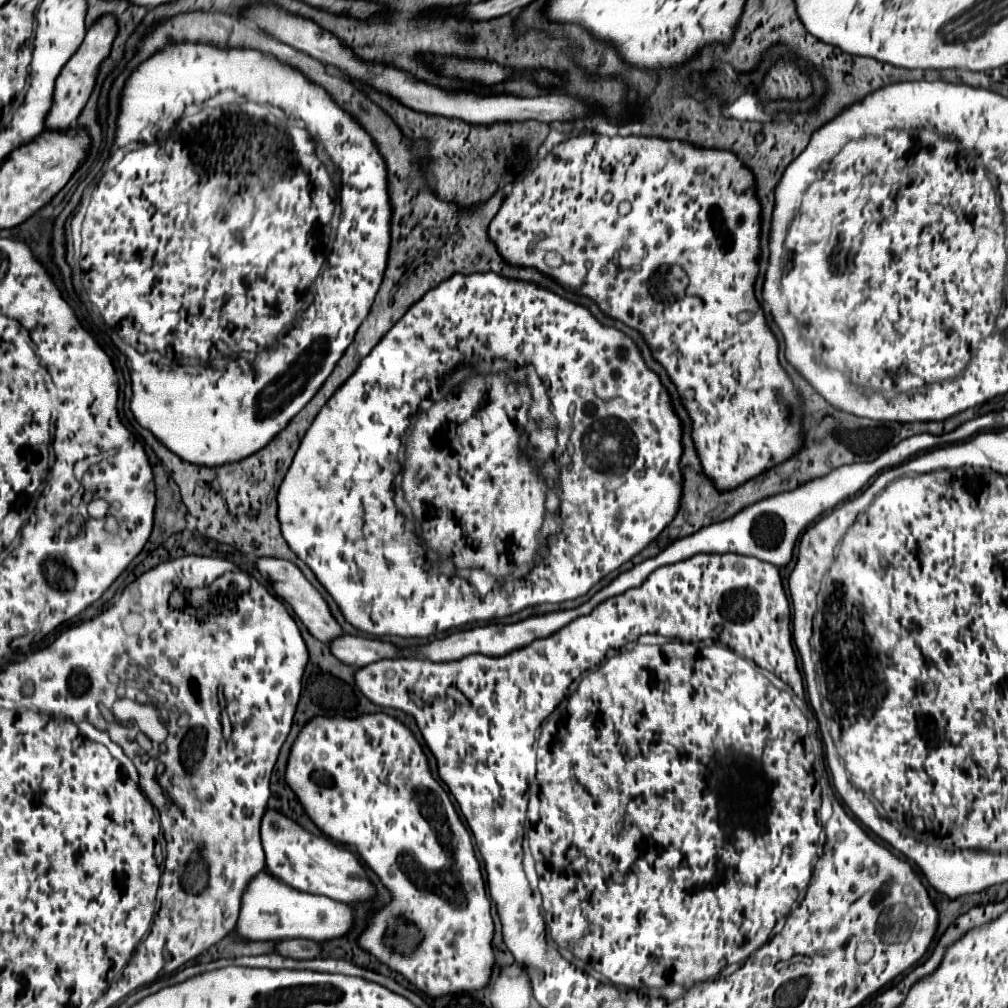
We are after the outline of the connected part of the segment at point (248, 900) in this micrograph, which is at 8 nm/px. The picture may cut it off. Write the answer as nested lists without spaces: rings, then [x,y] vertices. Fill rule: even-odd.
[[[266,870],[252,878],[240,904],[240,916],[236,922],[236,934],[246,940],[286,940],[286,938],[308,938],[308,940],[330,940],[346,934],[352,928],[352,908],[348,904],[330,900],[326,896],[314,896],[300,892],[282,880],[274,878]]]

